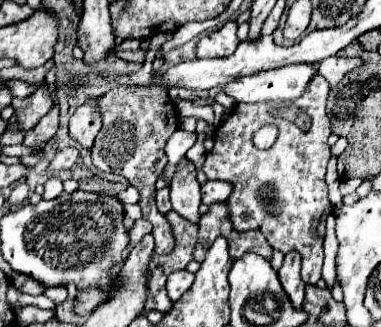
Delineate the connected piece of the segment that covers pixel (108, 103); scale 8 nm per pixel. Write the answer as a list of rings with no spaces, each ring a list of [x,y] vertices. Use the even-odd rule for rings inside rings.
[[[158,84],[148,86],[148,88],[134,88],[126,90],[122,86],[116,86],[108,90],[102,98],[98,98],[98,108],[104,118],[102,130],[96,136],[94,148],[92,148],[92,160],[94,166],[102,172],[112,172],[124,176],[132,186],[138,188],[140,192],[140,210],[142,218],[150,220],[154,230],[154,252],[156,254],[168,254],[174,248],[174,238],[170,224],[164,214],[158,212],[156,208],[156,188],[154,182],[160,176],[160,172],[166,166],[166,154],[164,154],[164,144],[172,136],[174,130],[178,130],[178,114],[168,98],[166,90],[160,88]]]

